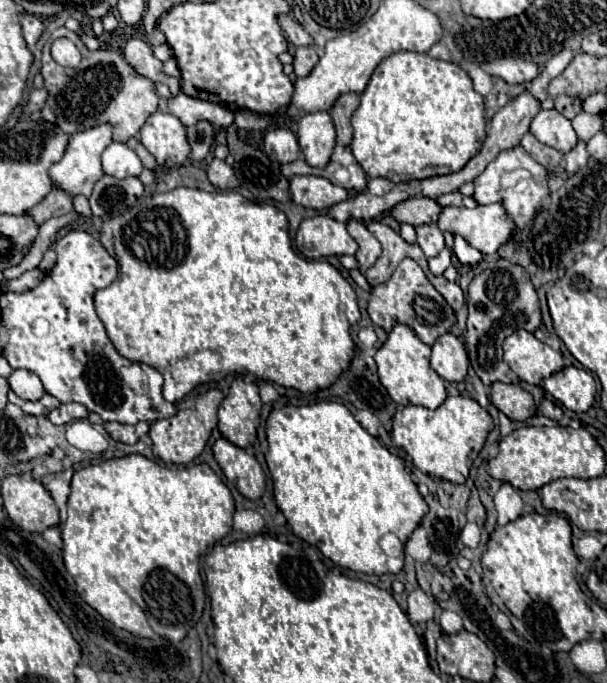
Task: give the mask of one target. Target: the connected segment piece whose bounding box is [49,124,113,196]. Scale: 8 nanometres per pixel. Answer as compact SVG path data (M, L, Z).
M99 124L95 128L89 128L87 132L77 132L75 136L71 136L69 146L65 150L65 156L61 158L61 162L53 164L49 174L53 178L53 182L71 192L71 194L85 194L91 196L95 182L103 176L103 168L101 168L101 152L113 142L113 132L111 132L111 124Z

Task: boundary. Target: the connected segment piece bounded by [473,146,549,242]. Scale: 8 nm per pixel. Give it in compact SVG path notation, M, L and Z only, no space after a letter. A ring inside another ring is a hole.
M521 146L501 152L487 168L485 172L477 178L477 190L473 198L479 204L491 204L491 202L501 202L509 214L509 218L517 224L513 240L523 240L529 234L529 228L533 224L533 218L537 214L537 206L541 204L541 198L549 194L547 188L547 172L541 164L537 164Z

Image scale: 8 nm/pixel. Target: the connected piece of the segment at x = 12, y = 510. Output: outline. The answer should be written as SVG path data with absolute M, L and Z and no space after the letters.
M7 476L1 496L9 518L27 532L43 532L59 524L59 510L53 498L37 480Z

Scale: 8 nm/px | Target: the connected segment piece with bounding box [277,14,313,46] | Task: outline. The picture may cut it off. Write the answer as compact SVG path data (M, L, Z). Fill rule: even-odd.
M279 14L277 20L279 20L279 26L281 26L283 34L287 36L288 42L295 42L295 46L311 46L313 44L311 36L303 30L303 26L297 20L293 20L291 14Z

